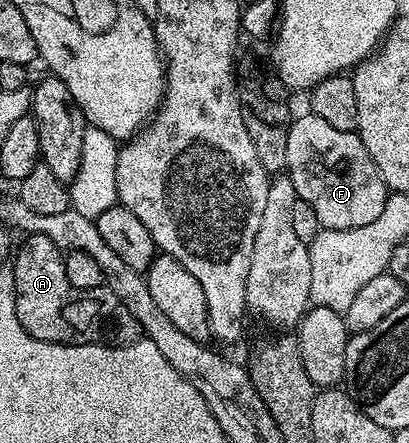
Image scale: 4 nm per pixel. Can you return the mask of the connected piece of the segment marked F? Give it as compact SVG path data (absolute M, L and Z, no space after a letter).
M314 115L296 116L288 131L289 159L285 170L295 188L295 196L317 211L325 229L365 227L381 215L389 190L374 165L358 132L337 131L325 119Z

